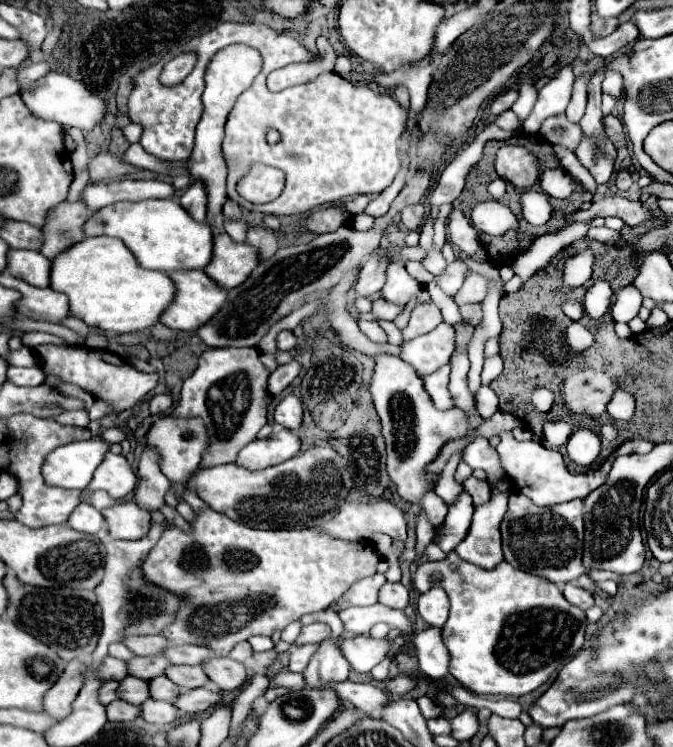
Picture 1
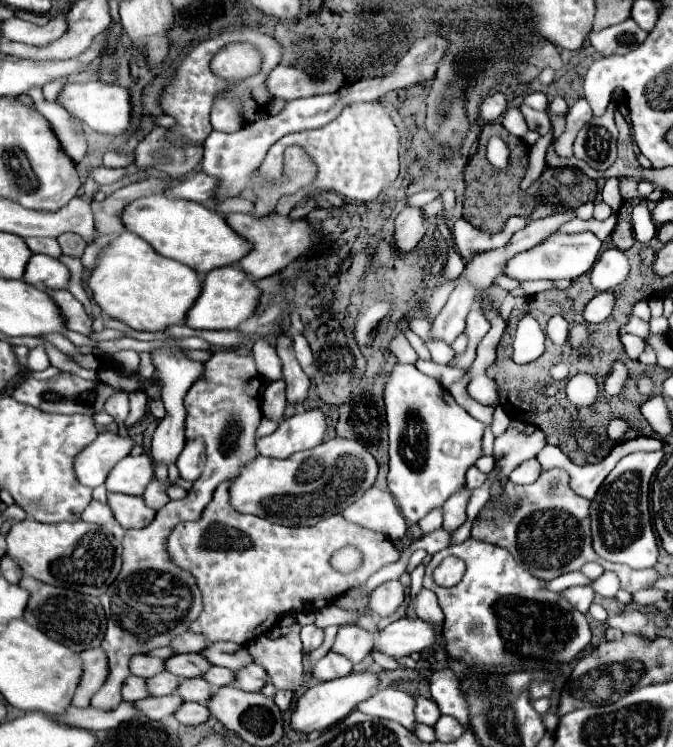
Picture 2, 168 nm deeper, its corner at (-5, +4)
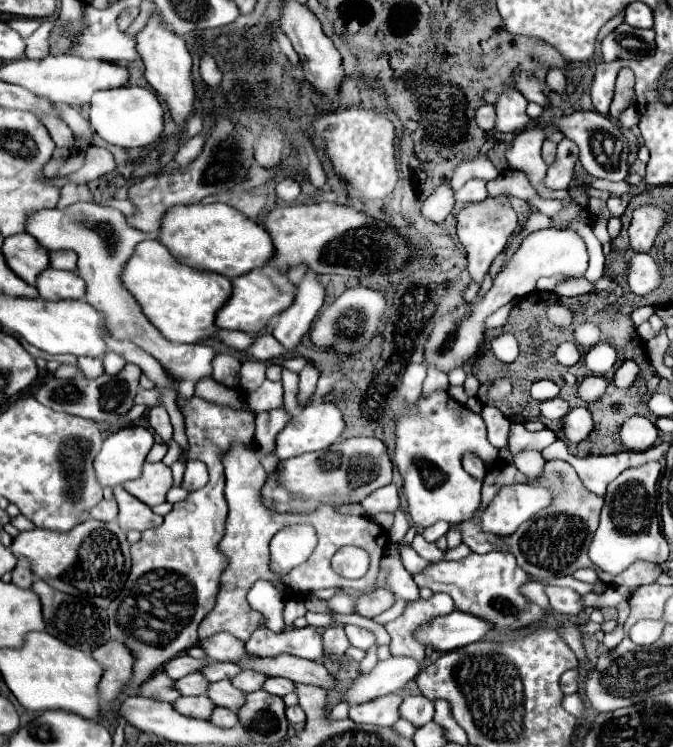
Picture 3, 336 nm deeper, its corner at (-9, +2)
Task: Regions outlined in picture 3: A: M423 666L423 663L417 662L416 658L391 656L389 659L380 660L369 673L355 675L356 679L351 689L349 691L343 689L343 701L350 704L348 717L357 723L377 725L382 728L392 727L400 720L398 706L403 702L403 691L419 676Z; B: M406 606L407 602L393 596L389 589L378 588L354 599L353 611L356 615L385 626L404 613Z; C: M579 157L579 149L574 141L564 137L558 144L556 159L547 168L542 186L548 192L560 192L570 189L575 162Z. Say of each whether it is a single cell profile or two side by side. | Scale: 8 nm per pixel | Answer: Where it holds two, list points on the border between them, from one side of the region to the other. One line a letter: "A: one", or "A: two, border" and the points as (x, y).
A: two, border (402, 693), (389, 693), (365, 702), (353, 703), (350, 706)
B: two, border (396, 598), (391, 606), (380, 612), (374, 619)
C: one

